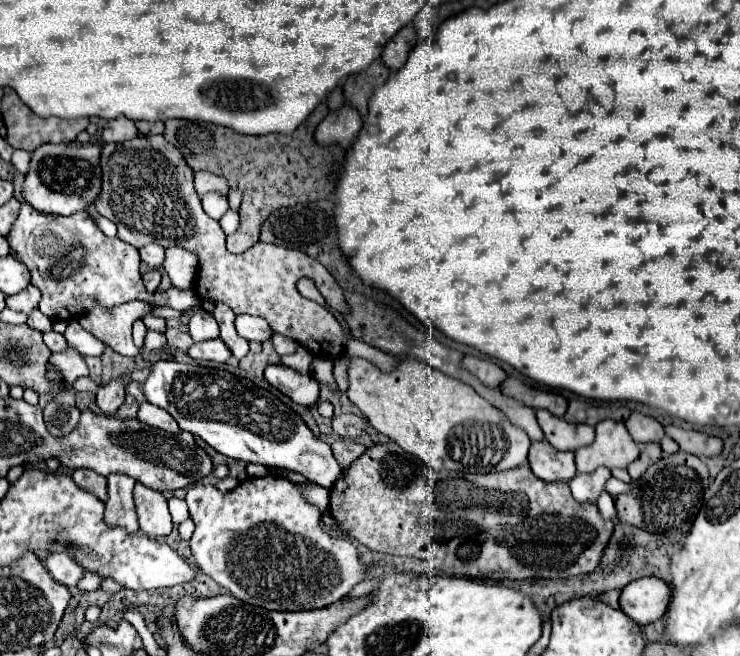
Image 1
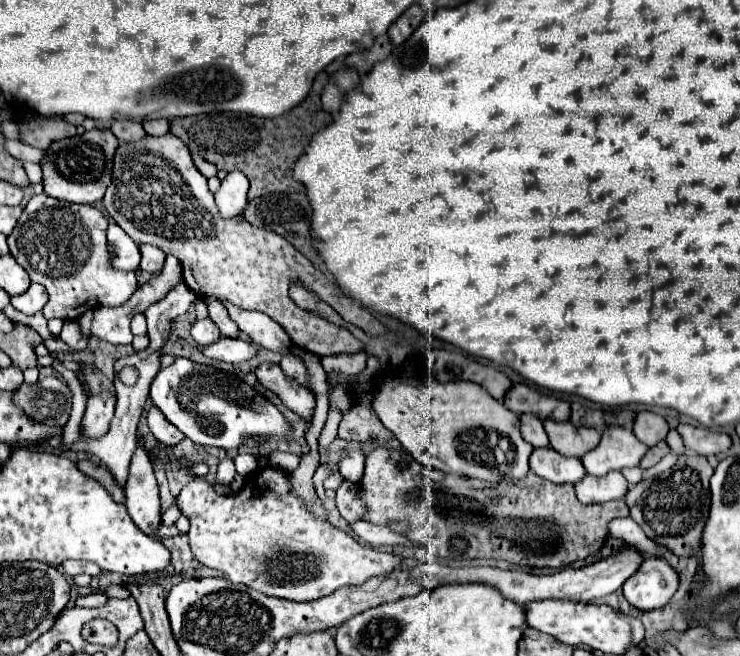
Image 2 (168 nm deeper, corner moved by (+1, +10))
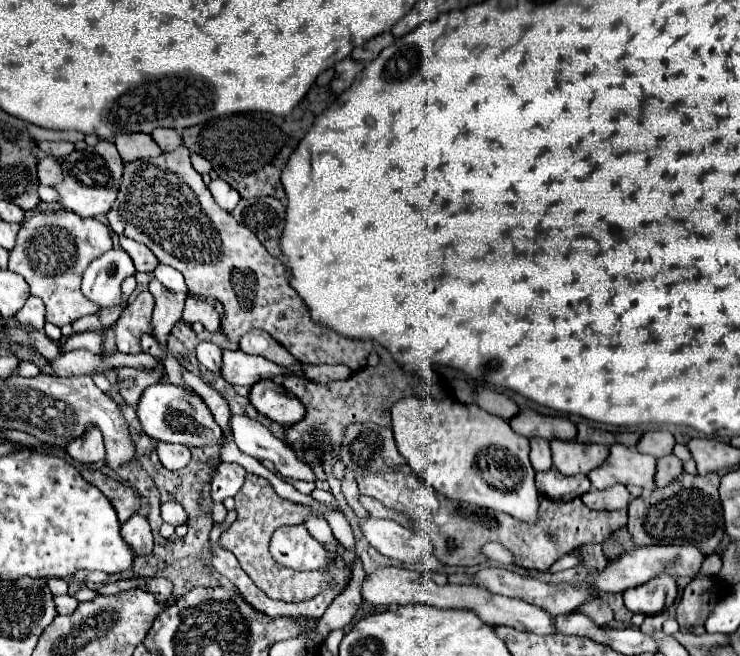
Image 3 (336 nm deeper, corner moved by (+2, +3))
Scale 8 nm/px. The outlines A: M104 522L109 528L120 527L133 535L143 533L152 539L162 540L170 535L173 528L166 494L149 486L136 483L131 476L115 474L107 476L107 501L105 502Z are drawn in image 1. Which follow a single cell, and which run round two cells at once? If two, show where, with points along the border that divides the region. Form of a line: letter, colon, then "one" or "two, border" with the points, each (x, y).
A: two, border (137, 483), (132, 488), (132, 499), (140, 531)

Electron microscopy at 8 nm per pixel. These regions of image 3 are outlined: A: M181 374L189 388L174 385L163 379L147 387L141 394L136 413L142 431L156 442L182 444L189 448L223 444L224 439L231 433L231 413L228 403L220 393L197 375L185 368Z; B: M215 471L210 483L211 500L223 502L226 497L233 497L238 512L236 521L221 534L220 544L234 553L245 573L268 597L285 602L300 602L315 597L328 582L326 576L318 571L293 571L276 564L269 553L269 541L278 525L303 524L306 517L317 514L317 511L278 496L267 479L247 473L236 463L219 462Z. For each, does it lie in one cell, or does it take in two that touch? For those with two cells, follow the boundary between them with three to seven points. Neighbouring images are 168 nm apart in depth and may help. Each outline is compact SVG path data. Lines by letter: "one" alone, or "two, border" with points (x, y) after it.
A: two, border (189, 388), (193, 389), (203, 398), (213, 418), (227, 435)
B: two, border (247, 473), (241, 485), (234, 497)

